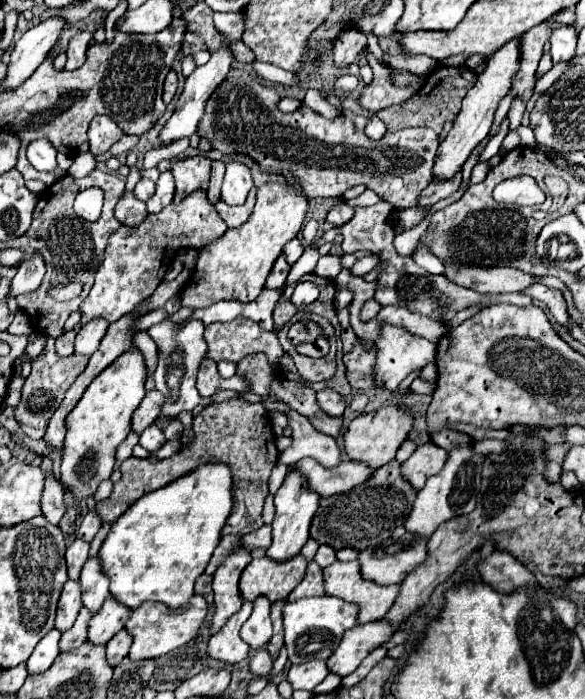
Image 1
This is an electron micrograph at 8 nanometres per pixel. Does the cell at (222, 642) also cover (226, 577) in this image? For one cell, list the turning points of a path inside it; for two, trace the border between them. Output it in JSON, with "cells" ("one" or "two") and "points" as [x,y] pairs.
{"cells":"two","points":[[212,635],[216,635],[222,629],[222,626],[225,626],[226,622],[234,614],[236,614],[238,610],[240,610],[243,601]]}

